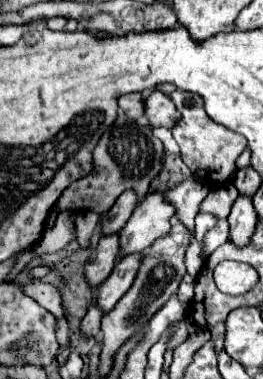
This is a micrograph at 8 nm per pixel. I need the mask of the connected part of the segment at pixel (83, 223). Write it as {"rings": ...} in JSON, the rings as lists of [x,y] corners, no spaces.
{"rings":[[[91,210],[85,211],[81,215],[76,215],[76,240],[81,248],[87,248],[90,245],[90,239],[99,218],[100,216]]]}

